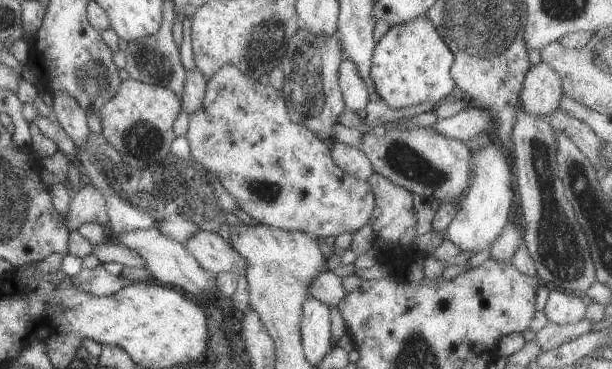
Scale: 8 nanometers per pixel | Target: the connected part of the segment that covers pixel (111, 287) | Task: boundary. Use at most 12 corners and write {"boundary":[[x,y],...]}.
{"boundary":[[102,263],[82,268],[70,279],[95,296],[115,294],[130,283]]}

